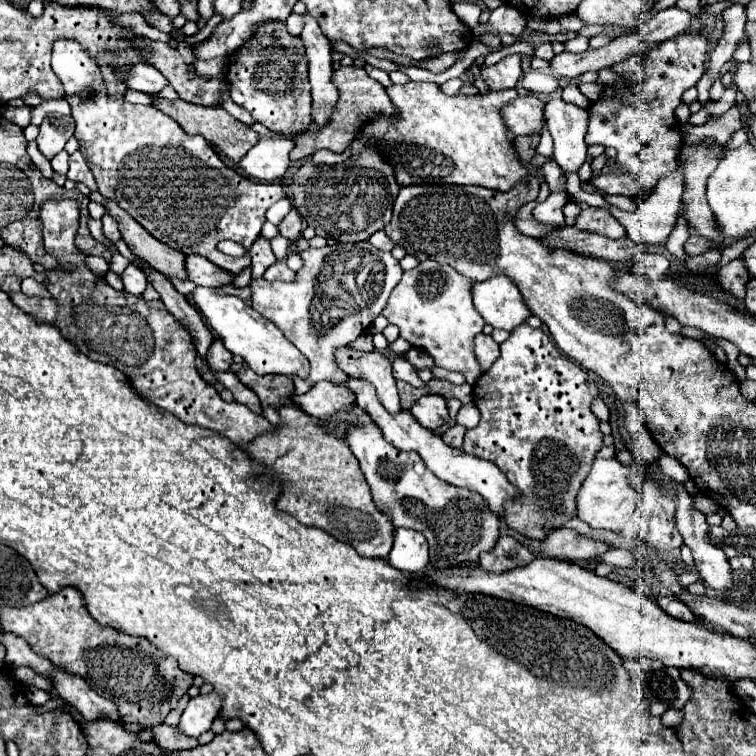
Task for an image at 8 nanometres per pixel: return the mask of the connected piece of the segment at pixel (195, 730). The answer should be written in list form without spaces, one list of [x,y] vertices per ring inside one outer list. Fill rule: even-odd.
[[[217,692],[201,694],[189,700],[189,706],[181,716],[179,728],[187,736],[199,738],[203,732],[211,730],[211,724],[219,716],[219,712],[221,712],[221,696],[217,696]]]

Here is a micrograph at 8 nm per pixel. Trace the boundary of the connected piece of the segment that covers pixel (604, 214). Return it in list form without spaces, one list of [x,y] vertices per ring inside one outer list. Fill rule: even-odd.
[[[587,208],[587,210],[583,210],[575,226],[581,230],[587,230],[587,232],[607,236],[607,238],[619,238],[625,234],[625,228],[619,224],[619,220],[611,214],[609,208]]]

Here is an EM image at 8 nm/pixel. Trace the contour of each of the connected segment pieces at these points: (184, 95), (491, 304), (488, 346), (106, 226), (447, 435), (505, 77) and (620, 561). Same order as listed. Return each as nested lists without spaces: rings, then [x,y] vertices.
[[[137,40],[141,46],[149,46],[149,62],[169,80],[169,84],[179,92],[181,100],[201,106],[221,106],[223,96],[223,78],[201,78],[193,72],[187,62],[179,56],[177,48],[171,48],[165,42]]]
[[[493,276],[485,282],[475,282],[473,302],[487,324],[507,332],[513,332],[531,316],[521,300],[521,292],[517,292],[507,276]]]
[[[479,334],[475,338],[475,356],[477,356],[477,362],[481,364],[481,368],[487,372],[499,356],[499,344],[491,336]]]
[[[109,214],[103,216],[103,236],[105,236],[107,240],[111,240],[111,242],[117,242],[117,240],[121,238],[119,228],[117,228],[117,222],[115,222],[115,218],[111,218]]]
[[[455,424],[455,426],[447,428],[447,432],[443,432],[443,434],[441,434],[441,438],[443,438],[443,442],[445,442],[447,446],[451,446],[451,448],[461,448],[461,446],[463,446],[465,432],[467,432],[467,428],[465,428],[465,426]]]
[[[511,54],[493,66],[481,68],[481,78],[485,80],[489,92],[515,88],[521,78],[521,54]]]
[[[609,550],[601,556],[601,560],[605,564],[611,564],[611,566],[617,566],[617,568],[633,568],[635,566],[635,556],[629,552],[629,550]]]

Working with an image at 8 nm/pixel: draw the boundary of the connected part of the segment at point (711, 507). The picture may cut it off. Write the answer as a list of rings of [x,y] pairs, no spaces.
[[[695,494],[693,498],[695,498],[695,508],[697,508],[697,510],[701,510],[705,516],[719,512],[719,504],[717,504],[715,500],[711,500],[709,496],[703,496],[703,494]]]

